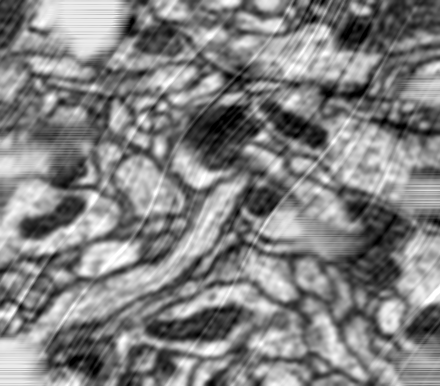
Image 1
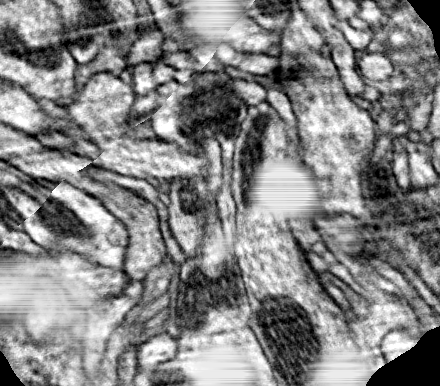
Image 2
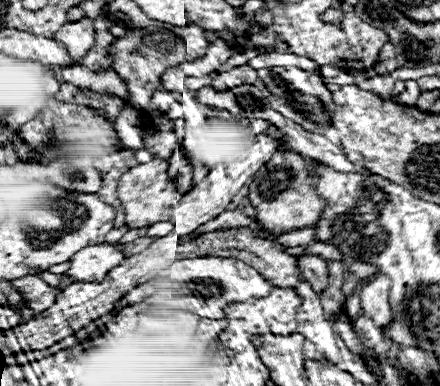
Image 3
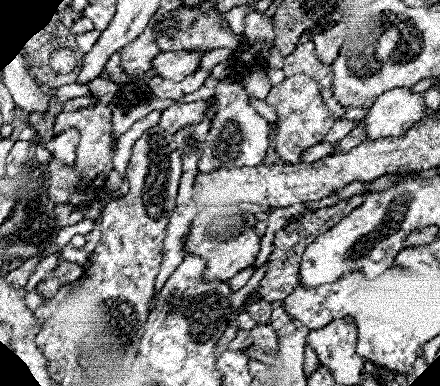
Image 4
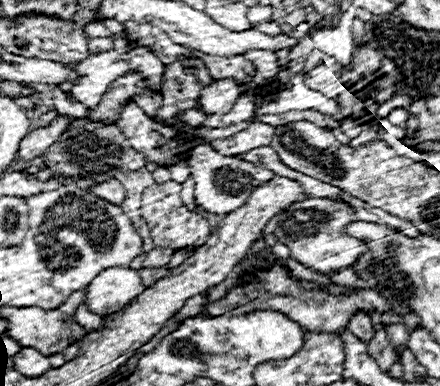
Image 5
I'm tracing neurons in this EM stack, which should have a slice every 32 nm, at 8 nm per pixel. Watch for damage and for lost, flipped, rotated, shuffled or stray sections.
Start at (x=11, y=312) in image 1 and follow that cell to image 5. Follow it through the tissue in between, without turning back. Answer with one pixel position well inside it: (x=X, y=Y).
(x=28, y=362)

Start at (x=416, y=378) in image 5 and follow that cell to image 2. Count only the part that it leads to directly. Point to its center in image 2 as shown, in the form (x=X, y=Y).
(x=127, y=370)

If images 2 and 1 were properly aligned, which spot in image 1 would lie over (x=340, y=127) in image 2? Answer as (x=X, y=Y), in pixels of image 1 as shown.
(x=307, y=50)

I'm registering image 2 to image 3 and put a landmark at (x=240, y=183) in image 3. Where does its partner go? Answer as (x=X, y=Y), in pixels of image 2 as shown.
(x=170, y=173)

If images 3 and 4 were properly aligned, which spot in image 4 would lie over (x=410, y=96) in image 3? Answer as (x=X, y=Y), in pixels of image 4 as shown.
(x=77, y=256)

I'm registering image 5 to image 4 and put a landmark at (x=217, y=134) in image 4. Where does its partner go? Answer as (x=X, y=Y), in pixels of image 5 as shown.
(x=236, y=170)

